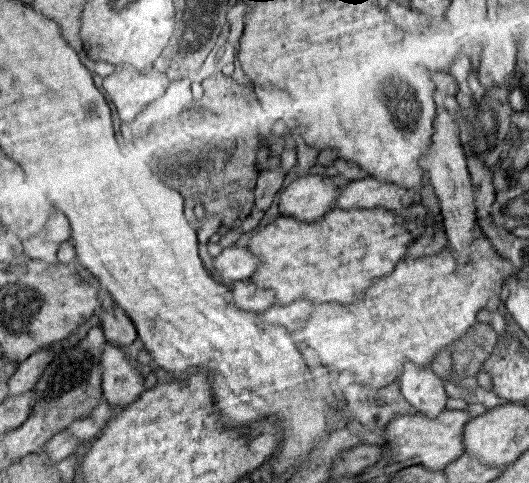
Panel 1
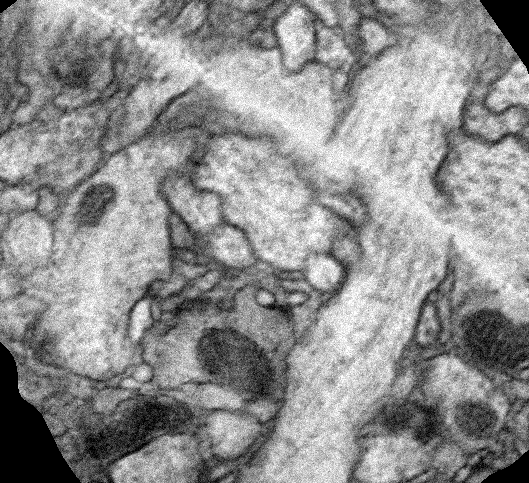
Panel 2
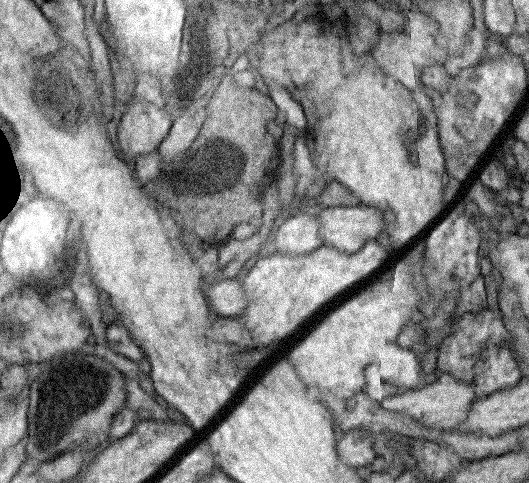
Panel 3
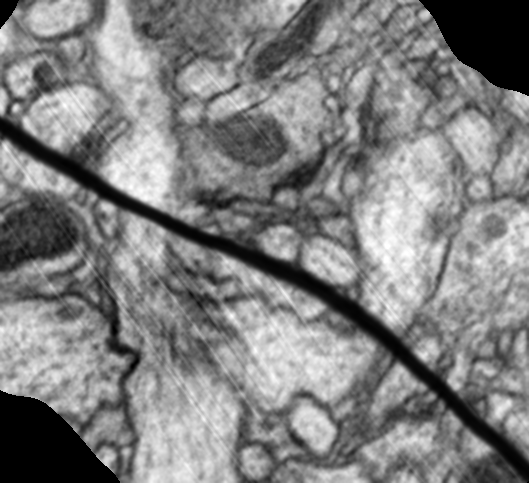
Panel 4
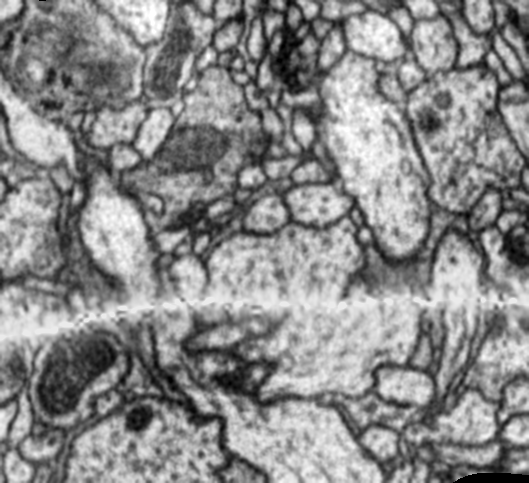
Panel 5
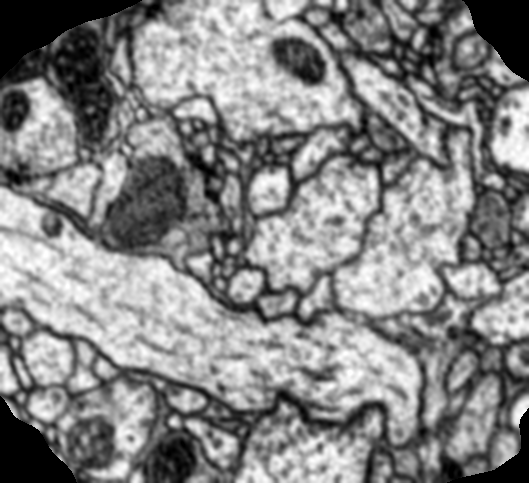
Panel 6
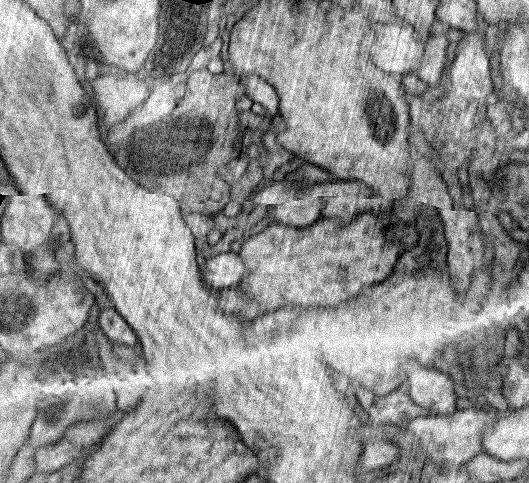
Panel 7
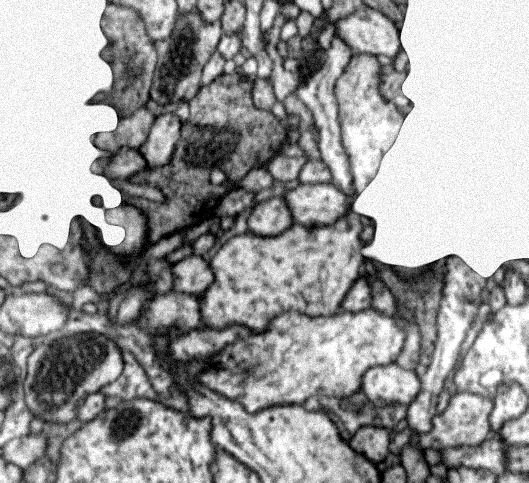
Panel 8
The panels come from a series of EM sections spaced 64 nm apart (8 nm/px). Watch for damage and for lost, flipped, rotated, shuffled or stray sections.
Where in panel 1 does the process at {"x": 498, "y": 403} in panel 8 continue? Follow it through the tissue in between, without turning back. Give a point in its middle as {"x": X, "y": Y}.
{"x": 516, "y": 374}

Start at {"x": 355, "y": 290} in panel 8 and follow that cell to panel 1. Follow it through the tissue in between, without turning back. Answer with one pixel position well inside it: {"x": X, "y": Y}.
{"x": 434, "y": 241}

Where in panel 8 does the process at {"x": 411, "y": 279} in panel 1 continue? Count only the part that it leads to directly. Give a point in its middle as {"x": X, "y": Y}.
{"x": 298, "y": 357}

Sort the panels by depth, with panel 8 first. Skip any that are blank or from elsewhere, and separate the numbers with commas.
8, 5, 4, 3, 2, 7, 6, 1

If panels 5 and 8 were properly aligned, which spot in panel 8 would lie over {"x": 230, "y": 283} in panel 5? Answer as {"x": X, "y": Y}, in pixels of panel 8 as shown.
{"x": 239, "y": 279}

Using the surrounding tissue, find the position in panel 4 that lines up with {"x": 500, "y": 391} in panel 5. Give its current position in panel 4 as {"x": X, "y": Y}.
{"x": 389, "y": 476}

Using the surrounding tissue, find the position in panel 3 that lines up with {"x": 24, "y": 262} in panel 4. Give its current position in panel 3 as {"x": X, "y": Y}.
{"x": 80, "y": 420}

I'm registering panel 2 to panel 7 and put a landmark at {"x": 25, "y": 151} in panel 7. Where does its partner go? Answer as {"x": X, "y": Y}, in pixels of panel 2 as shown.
{"x": 323, "y": 480}

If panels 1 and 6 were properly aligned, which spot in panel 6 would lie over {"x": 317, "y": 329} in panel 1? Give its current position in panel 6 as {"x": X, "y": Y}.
{"x": 353, "y": 290}

